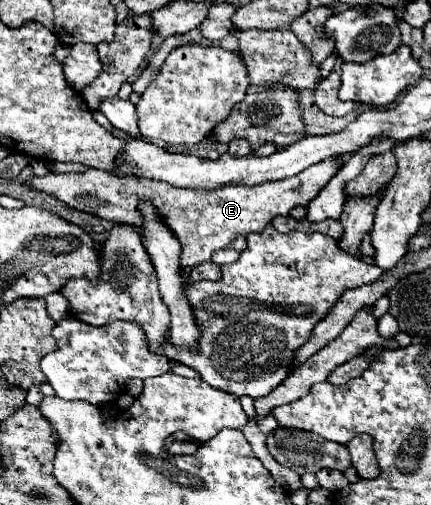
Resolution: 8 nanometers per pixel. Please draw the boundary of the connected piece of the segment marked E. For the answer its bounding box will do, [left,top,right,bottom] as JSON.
[20,158,342,268]

